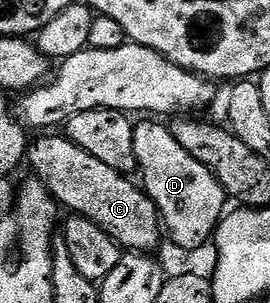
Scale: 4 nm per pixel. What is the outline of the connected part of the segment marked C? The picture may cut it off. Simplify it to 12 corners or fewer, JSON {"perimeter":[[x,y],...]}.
{"perimeter":[[68,138],[34,141],[28,165],[66,211],[125,252],[163,242],[136,181]]}

